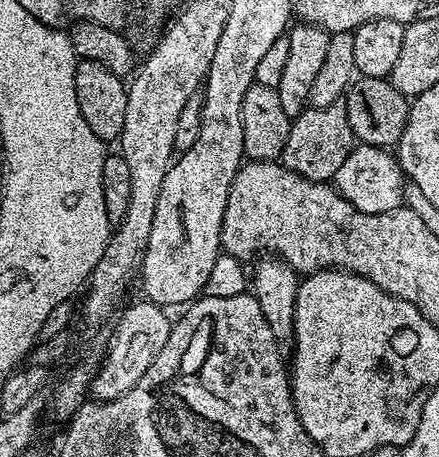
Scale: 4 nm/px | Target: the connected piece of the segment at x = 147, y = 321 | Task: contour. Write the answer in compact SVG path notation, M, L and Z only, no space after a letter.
M130 301L120 311L116 319L117 327L109 338L109 347L104 347L103 357L96 367L91 387L92 397L98 402L115 400L123 396L123 392L131 392L131 388L139 384L143 372L147 372L147 368L155 364L155 356L159 356L163 344L167 344L167 336L171 329L171 318L165 315L168 313L155 302L140 301Z

